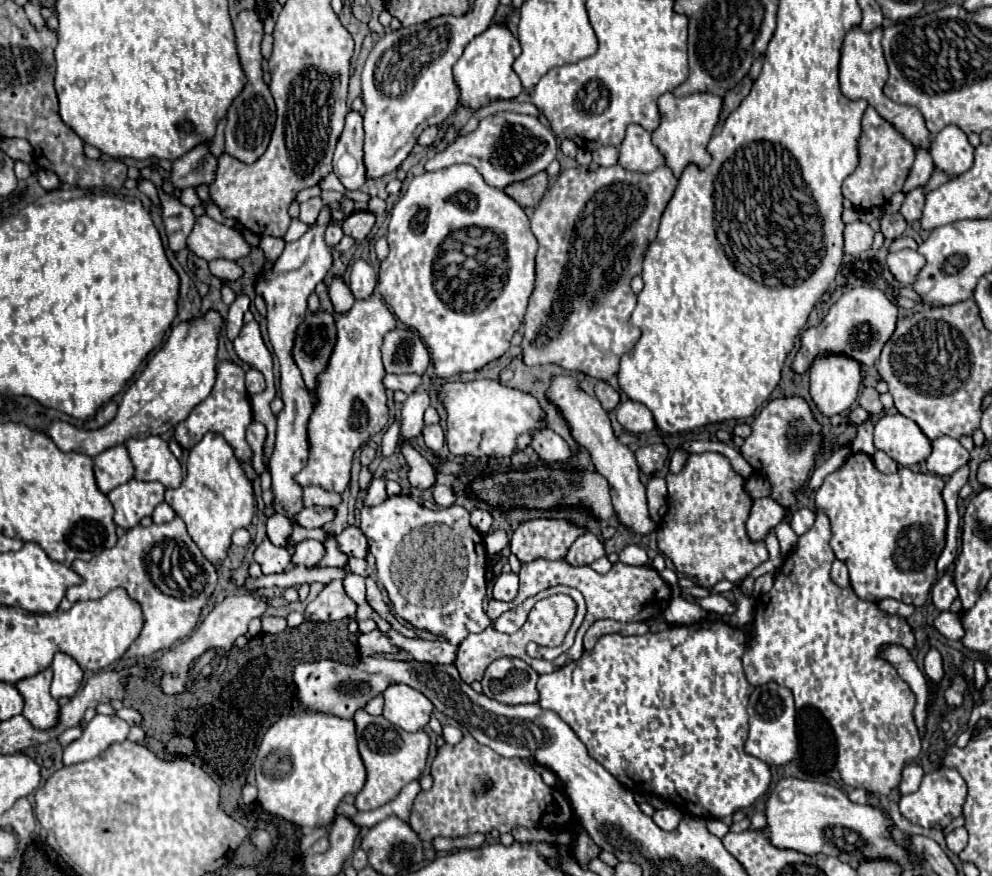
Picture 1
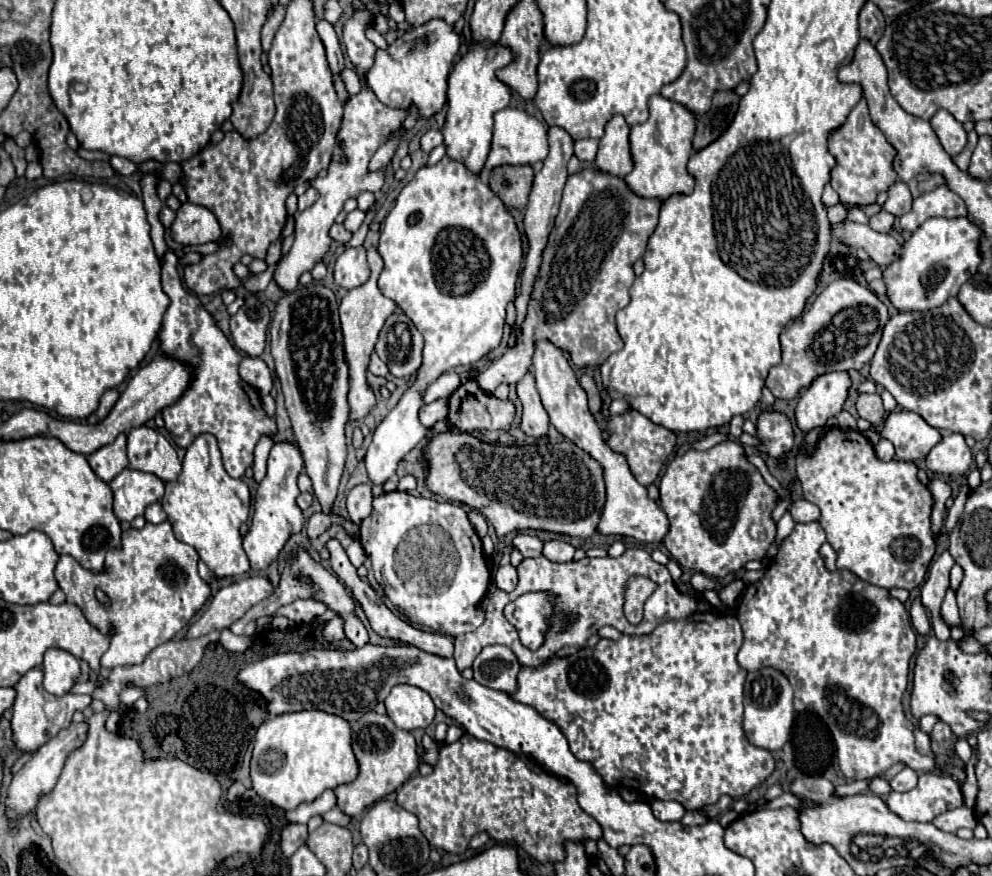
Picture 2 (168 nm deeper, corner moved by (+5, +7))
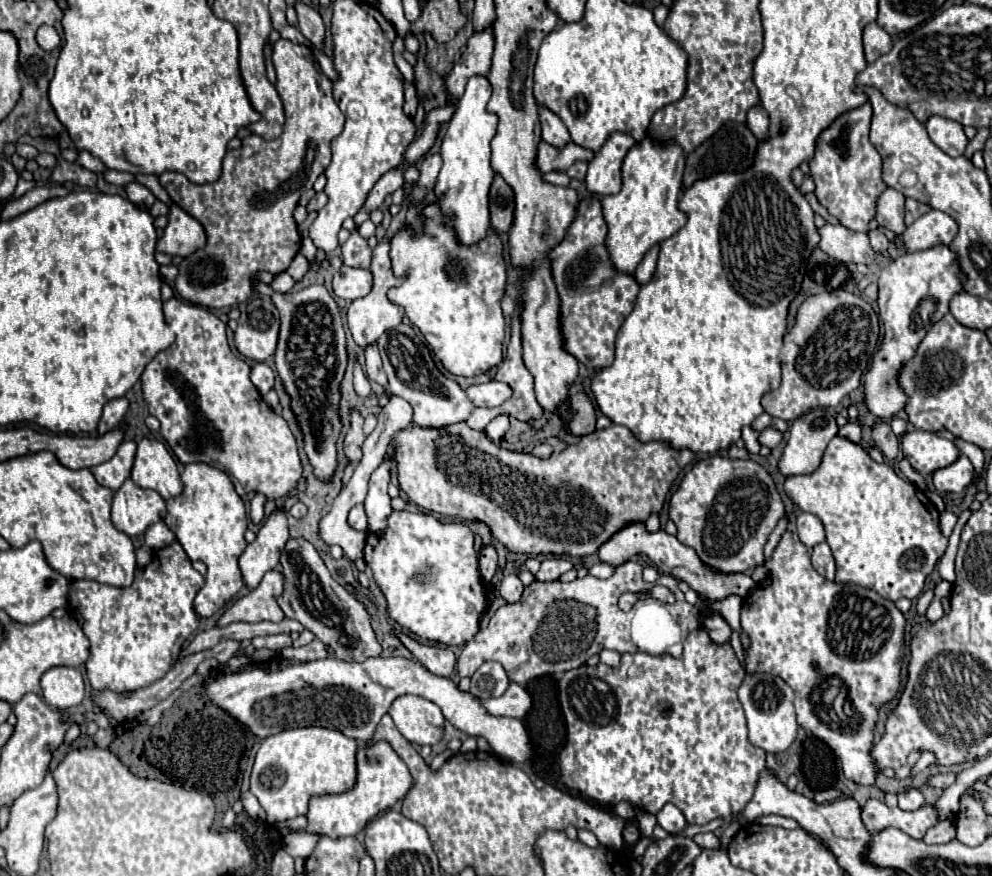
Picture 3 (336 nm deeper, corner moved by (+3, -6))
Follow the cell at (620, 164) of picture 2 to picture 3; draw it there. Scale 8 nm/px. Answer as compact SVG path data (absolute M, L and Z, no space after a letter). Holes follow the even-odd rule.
M611 133L605 145L595 153L585 177L587 189L593 195L613 195L621 189L621 165L635 139L627 133Z

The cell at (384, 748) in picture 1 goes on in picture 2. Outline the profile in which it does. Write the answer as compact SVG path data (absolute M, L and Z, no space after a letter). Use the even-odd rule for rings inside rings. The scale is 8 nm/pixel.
M367 712L361 720L351 724L351 730L353 730L353 752L359 760L359 776L349 784L337 786L333 792L337 796L337 808L347 816L355 818L367 806L395 792L417 770L419 758L417 758L417 744L411 732L397 728L389 716Z

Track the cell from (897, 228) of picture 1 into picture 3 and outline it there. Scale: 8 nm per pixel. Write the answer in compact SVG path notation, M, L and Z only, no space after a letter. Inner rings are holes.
M869 231L869 239L871 239L871 247L875 249L875 253L885 253L889 247L889 239L881 233L881 231Z

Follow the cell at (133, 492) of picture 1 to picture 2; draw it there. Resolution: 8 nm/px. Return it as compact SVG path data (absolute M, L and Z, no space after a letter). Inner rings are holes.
M125 468L109 482L113 490L113 512L119 520L131 522L135 516L143 516L149 504L163 498L163 482L155 474L145 474L133 468Z

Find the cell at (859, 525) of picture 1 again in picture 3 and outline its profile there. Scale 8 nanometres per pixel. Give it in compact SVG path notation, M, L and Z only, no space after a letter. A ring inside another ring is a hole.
M839 435L831 439L813 473L787 477L785 491L801 511L813 513L823 521L827 545L837 561L837 583L855 583L859 587L873 589L889 601L897 601L901 597L917 599L923 593L927 575L935 569L947 549L947 539L939 531L939 511L925 493L905 477L897 475L889 465L875 463L861 445Z

